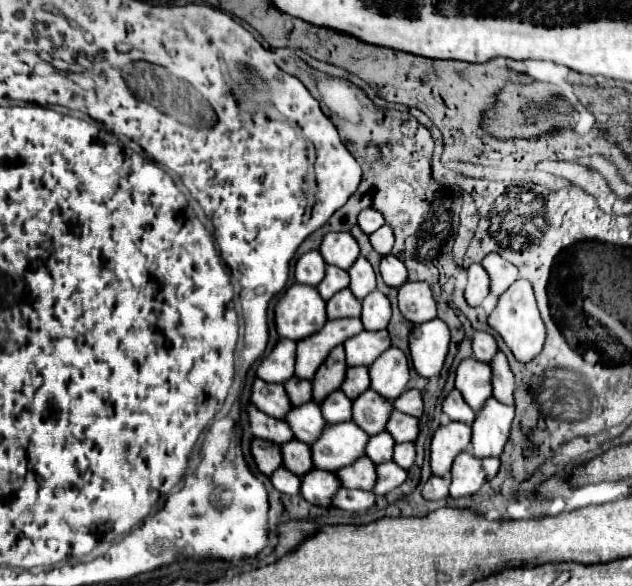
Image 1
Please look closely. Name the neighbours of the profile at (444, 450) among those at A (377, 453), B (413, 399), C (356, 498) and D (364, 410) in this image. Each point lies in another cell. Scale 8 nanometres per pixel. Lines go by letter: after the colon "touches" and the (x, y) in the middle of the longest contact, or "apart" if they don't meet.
A: apart
B: apart
C: apart
D: apart

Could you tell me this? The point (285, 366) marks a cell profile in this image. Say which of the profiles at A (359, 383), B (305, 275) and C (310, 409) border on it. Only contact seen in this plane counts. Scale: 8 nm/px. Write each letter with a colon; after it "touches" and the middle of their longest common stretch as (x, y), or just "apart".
A: apart
B: apart
C: apart

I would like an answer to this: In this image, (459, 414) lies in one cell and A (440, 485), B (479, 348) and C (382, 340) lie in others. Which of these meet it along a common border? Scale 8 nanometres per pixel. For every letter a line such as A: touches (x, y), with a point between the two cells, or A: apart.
A: apart
B: apart
C: apart

